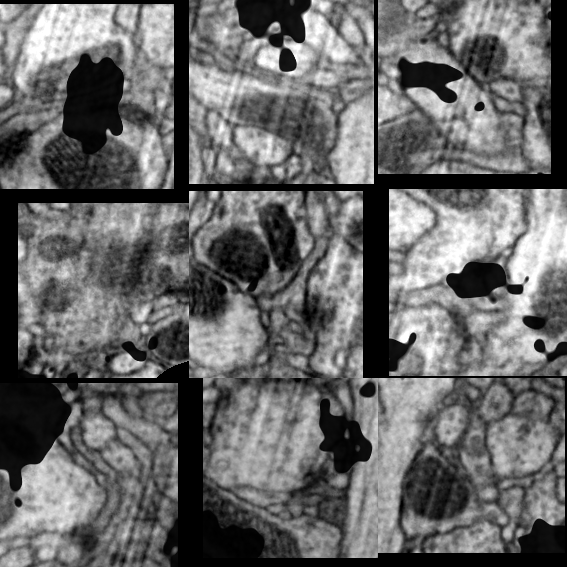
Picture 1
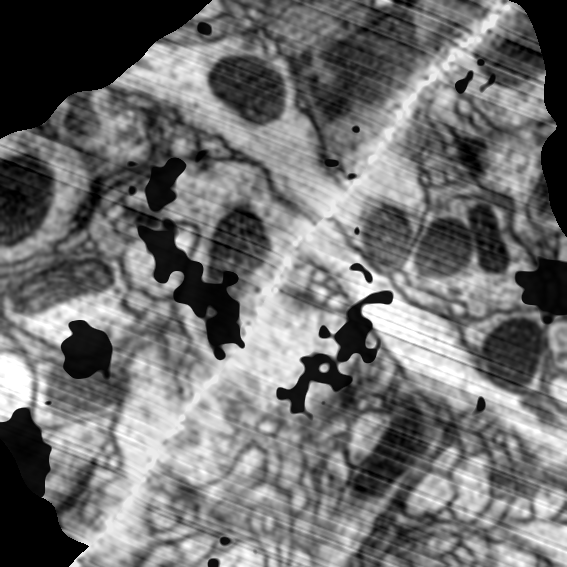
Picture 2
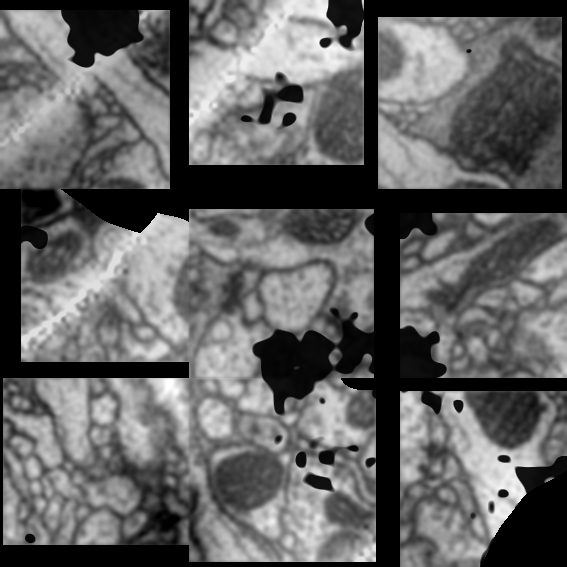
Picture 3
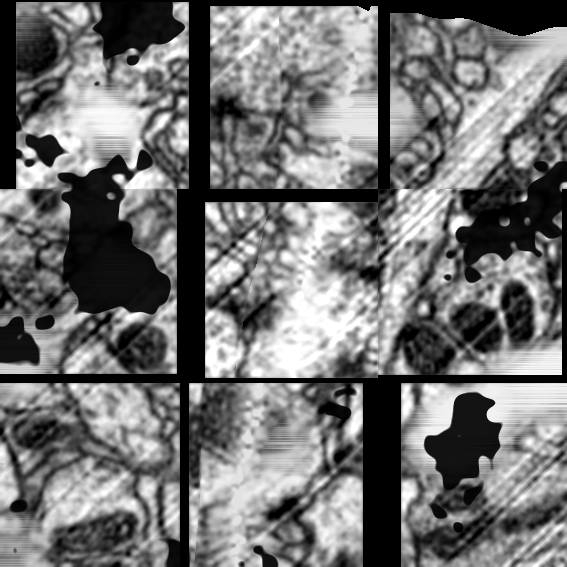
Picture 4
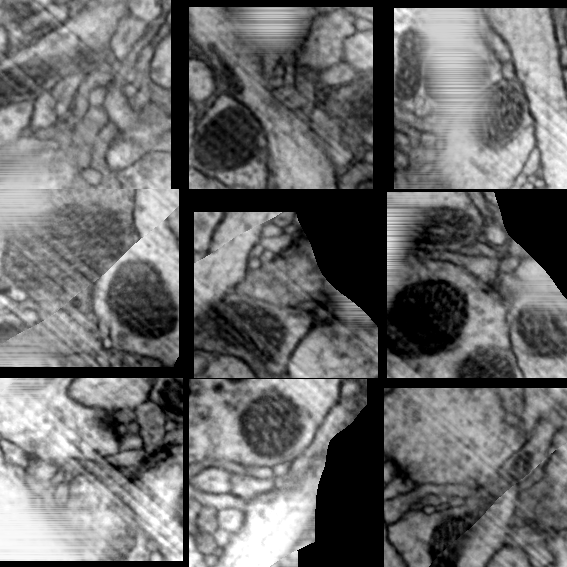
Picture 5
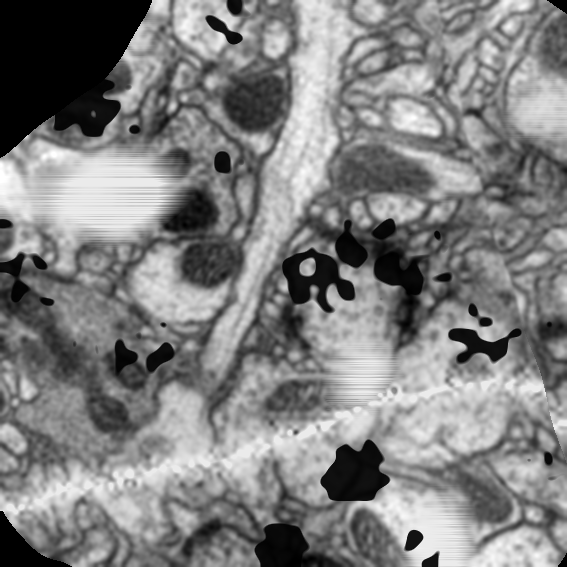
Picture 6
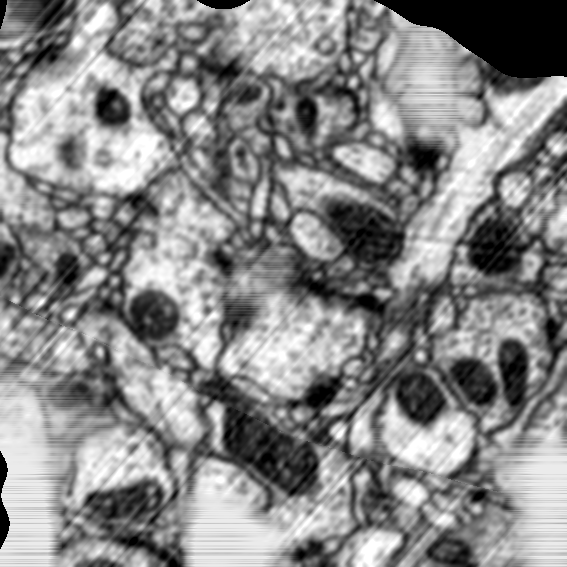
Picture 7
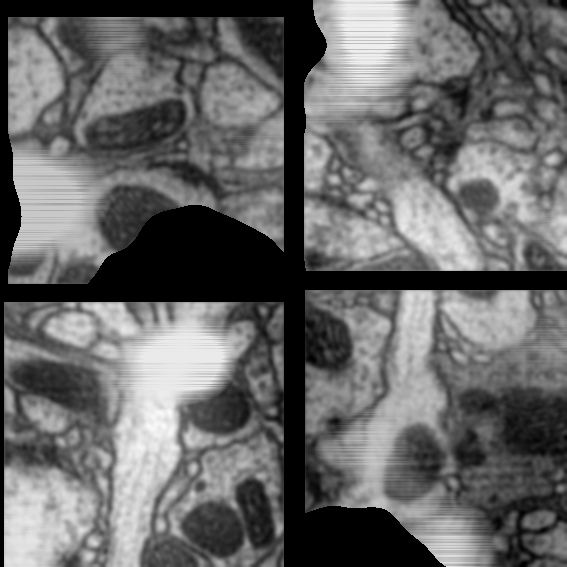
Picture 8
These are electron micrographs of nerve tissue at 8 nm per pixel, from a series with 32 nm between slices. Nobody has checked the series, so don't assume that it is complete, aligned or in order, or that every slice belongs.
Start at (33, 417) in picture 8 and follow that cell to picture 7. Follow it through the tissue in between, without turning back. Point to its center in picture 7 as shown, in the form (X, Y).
(312, 237)

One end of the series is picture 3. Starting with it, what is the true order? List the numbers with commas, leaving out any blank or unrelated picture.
3, 5, 2, 8, 1, 6, 4, 7

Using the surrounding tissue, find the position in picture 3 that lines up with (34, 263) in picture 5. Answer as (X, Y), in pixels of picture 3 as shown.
(541, 94)

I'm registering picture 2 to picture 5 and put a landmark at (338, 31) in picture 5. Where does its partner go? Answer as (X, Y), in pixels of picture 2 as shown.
(463, 499)

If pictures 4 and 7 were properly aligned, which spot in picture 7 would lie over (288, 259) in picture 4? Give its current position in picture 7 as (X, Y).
(268, 258)

